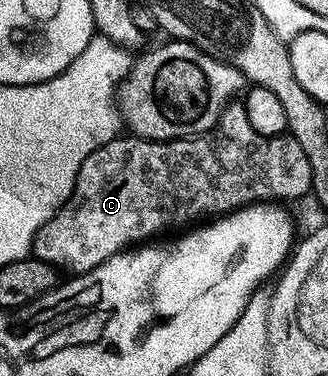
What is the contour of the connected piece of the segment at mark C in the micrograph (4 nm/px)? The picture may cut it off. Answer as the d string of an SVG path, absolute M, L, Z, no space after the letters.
M234 104L227 106L214 128L206 134L198 134L195 138L177 138L171 142L149 142L146 138L119 136L108 144L96 148L96 152L92 152L88 156L88 160L84 160L84 164L80 164L80 172L76 176L74 190L68 196L68 200L41 228L35 231L32 243L33 257L47 262L49 266L53 266L59 271L70 270L66 272L74 276L87 274L89 270L104 264L104 260L116 256L121 250L131 249L145 243L147 240L153 239L150 238L153 234L162 234L165 230L175 229L174 231L177 231L179 228L189 227L199 220L213 220L221 215L231 214L234 210L242 210L245 206L255 204L290 204L286 202L292 201L293 198L302 198L305 194L307 197L311 193L312 168L310 167L308 156L304 152L304 148L300 148L298 140L289 136L276 138L260 136L260 132L256 132L252 128L252 124L246 122L245 117L240 113L239 107L238 110L236 107L237 105Z

